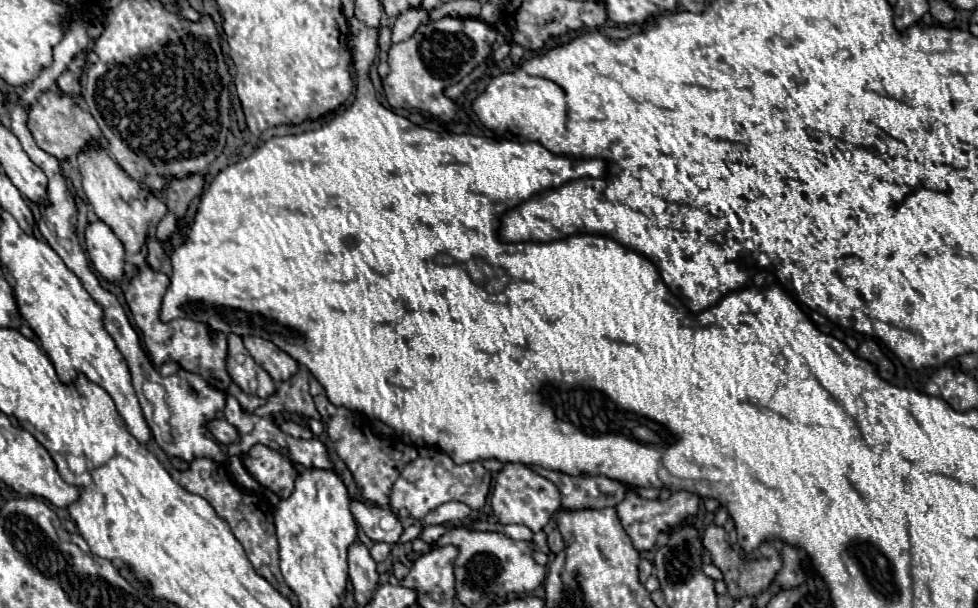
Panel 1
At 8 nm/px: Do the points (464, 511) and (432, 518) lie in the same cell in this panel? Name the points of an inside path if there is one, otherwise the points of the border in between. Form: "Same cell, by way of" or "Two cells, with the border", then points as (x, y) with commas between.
Same cell, by way of (448, 514)

